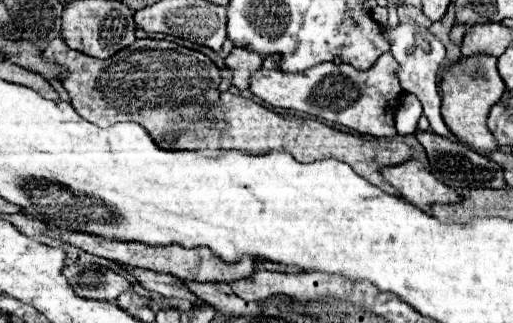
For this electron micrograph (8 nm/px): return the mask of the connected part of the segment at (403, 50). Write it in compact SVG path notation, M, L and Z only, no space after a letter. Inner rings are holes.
M401 23L397 27L385 27L385 33L391 41L391 55L399 63L397 79L399 79L403 91L413 93L423 103L423 115L429 119L431 131L437 133L437 135L443 135L443 137L447 137L455 143L463 143L449 131L449 127L445 125L445 121L439 113L441 97L439 97L439 89L437 89L437 71L439 71L439 65L445 59L445 47L429 33L429 29L419 27L415 23Z

